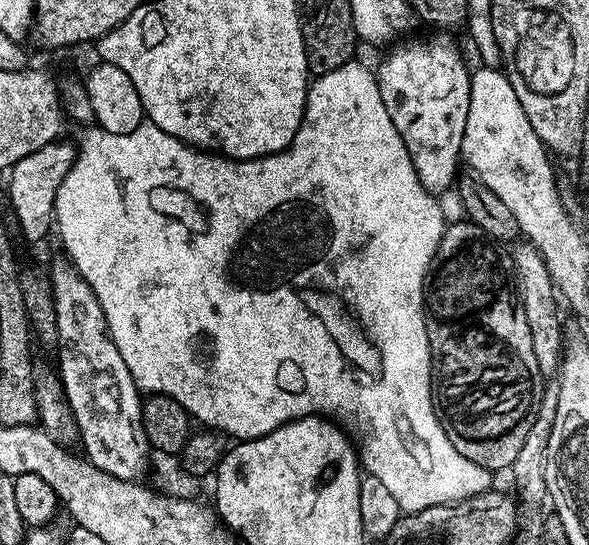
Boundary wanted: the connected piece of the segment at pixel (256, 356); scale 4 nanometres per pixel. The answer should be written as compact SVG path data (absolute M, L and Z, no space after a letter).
M353 59L348 61L338 71L321 73L309 84L308 101L304 105L304 118L294 135L288 148L283 149L280 153L266 155L265 157L255 157L245 161L235 161L233 157L217 155L211 151L205 151L196 148L195 145L187 145L185 141L180 141L174 135L162 131L150 120L144 120L137 129L130 131L126 135L114 135L107 133L99 127L88 127L83 130L78 148L76 151L76 161L70 167L69 174L58 187L56 204L58 206L58 227L60 223L60 237L64 240L63 252L67 254L77 271L84 277L84 282L94 291L98 303L104 312L104 318L108 324L108 333L112 337L114 347L126 359L126 367L130 367L130 375L136 381L136 388L148 395L163 395L174 399L183 409L188 412L201 426L207 427L212 431L219 431L232 439L251 439L254 437L265 437L270 431L282 427L291 421L298 421L302 417L311 417L313 415L323 415L349 430L356 429L354 432L355 440L358 442L358 460L366 470L367 476L374 479L382 479L387 489L394 494L394 499L398 499L398 507L405 514L417 513L426 507L438 507L439 505L452 505L455 501L470 499L479 493L489 492L493 488L492 477L493 470L486 467L478 467L478 463L470 463L444 430L444 424L439 419L438 410L434 404L434 370L432 367L432 352L428 342L428 328L424 322L426 310L424 307L424 291L428 280L429 272L432 268L432 261L436 258L438 243L442 239L446 228L444 213L440 210L437 194L426 191L414 171L414 163L406 151L406 143L394 123L390 123L390 115L386 111L386 103L382 103L382 91L376 82L377 74L372 73L364 65L359 65L359 60Z

